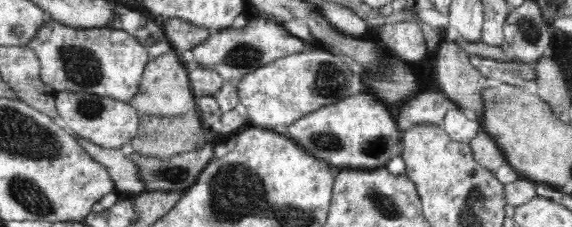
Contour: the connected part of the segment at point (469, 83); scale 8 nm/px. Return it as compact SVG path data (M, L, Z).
M443 38L434 55L434 73L441 92L471 119L480 117L480 90L486 85L482 72L474 67L455 42Z

